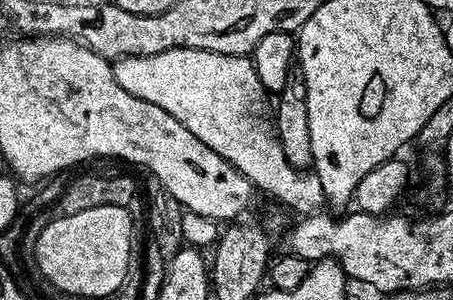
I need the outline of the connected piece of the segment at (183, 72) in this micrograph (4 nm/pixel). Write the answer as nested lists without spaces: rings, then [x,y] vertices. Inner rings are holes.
[[[174,48],[154,56],[119,59],[112,71],[130,92],[130,96],[158,104],[178,124],[190,128],[206,148],[214,148],[242,176],[252,181],[257,191],[265,190],[284,206],[297,210],[297,215],[315,214],[325,205],[322,184],[314,172],[295,170],[282,156],[280,141],[273,127],[264,119],[266,91],[251,57],[223,54],[194,48]]]

